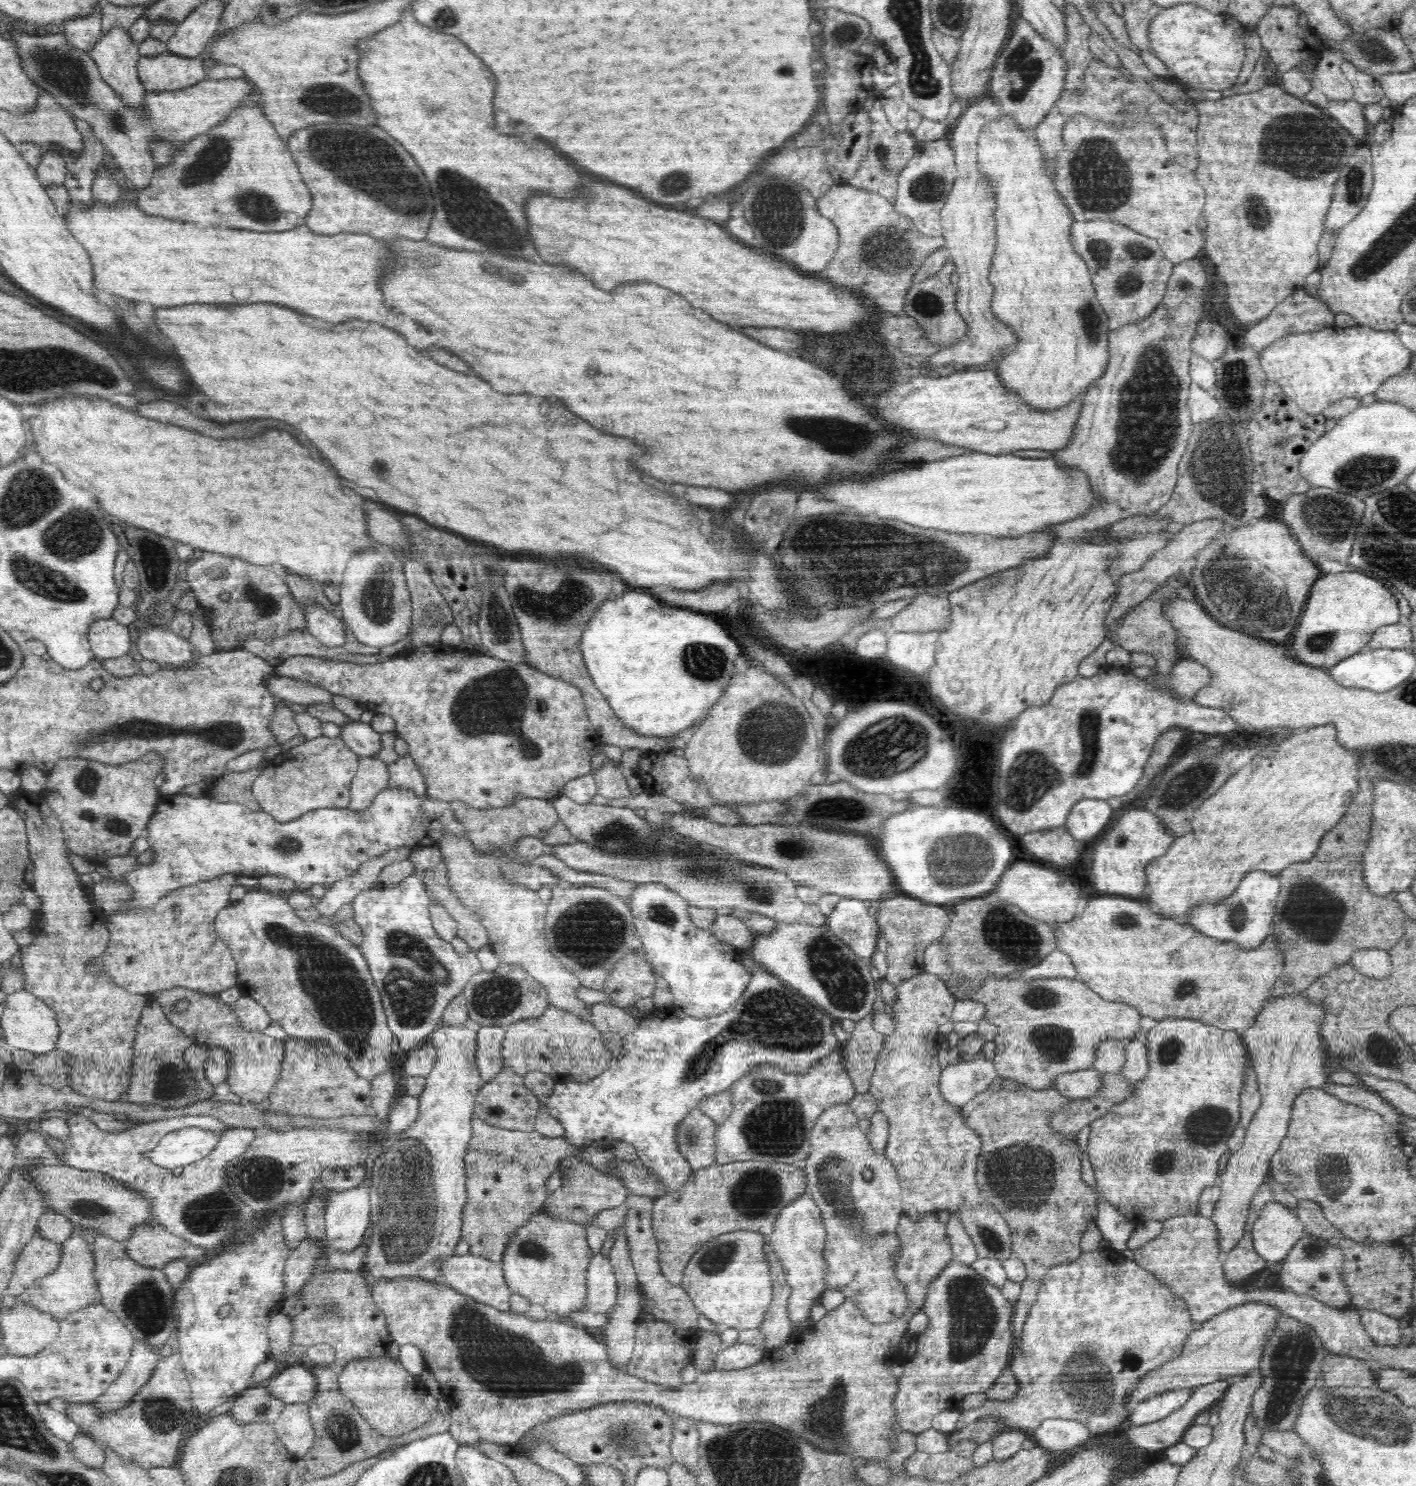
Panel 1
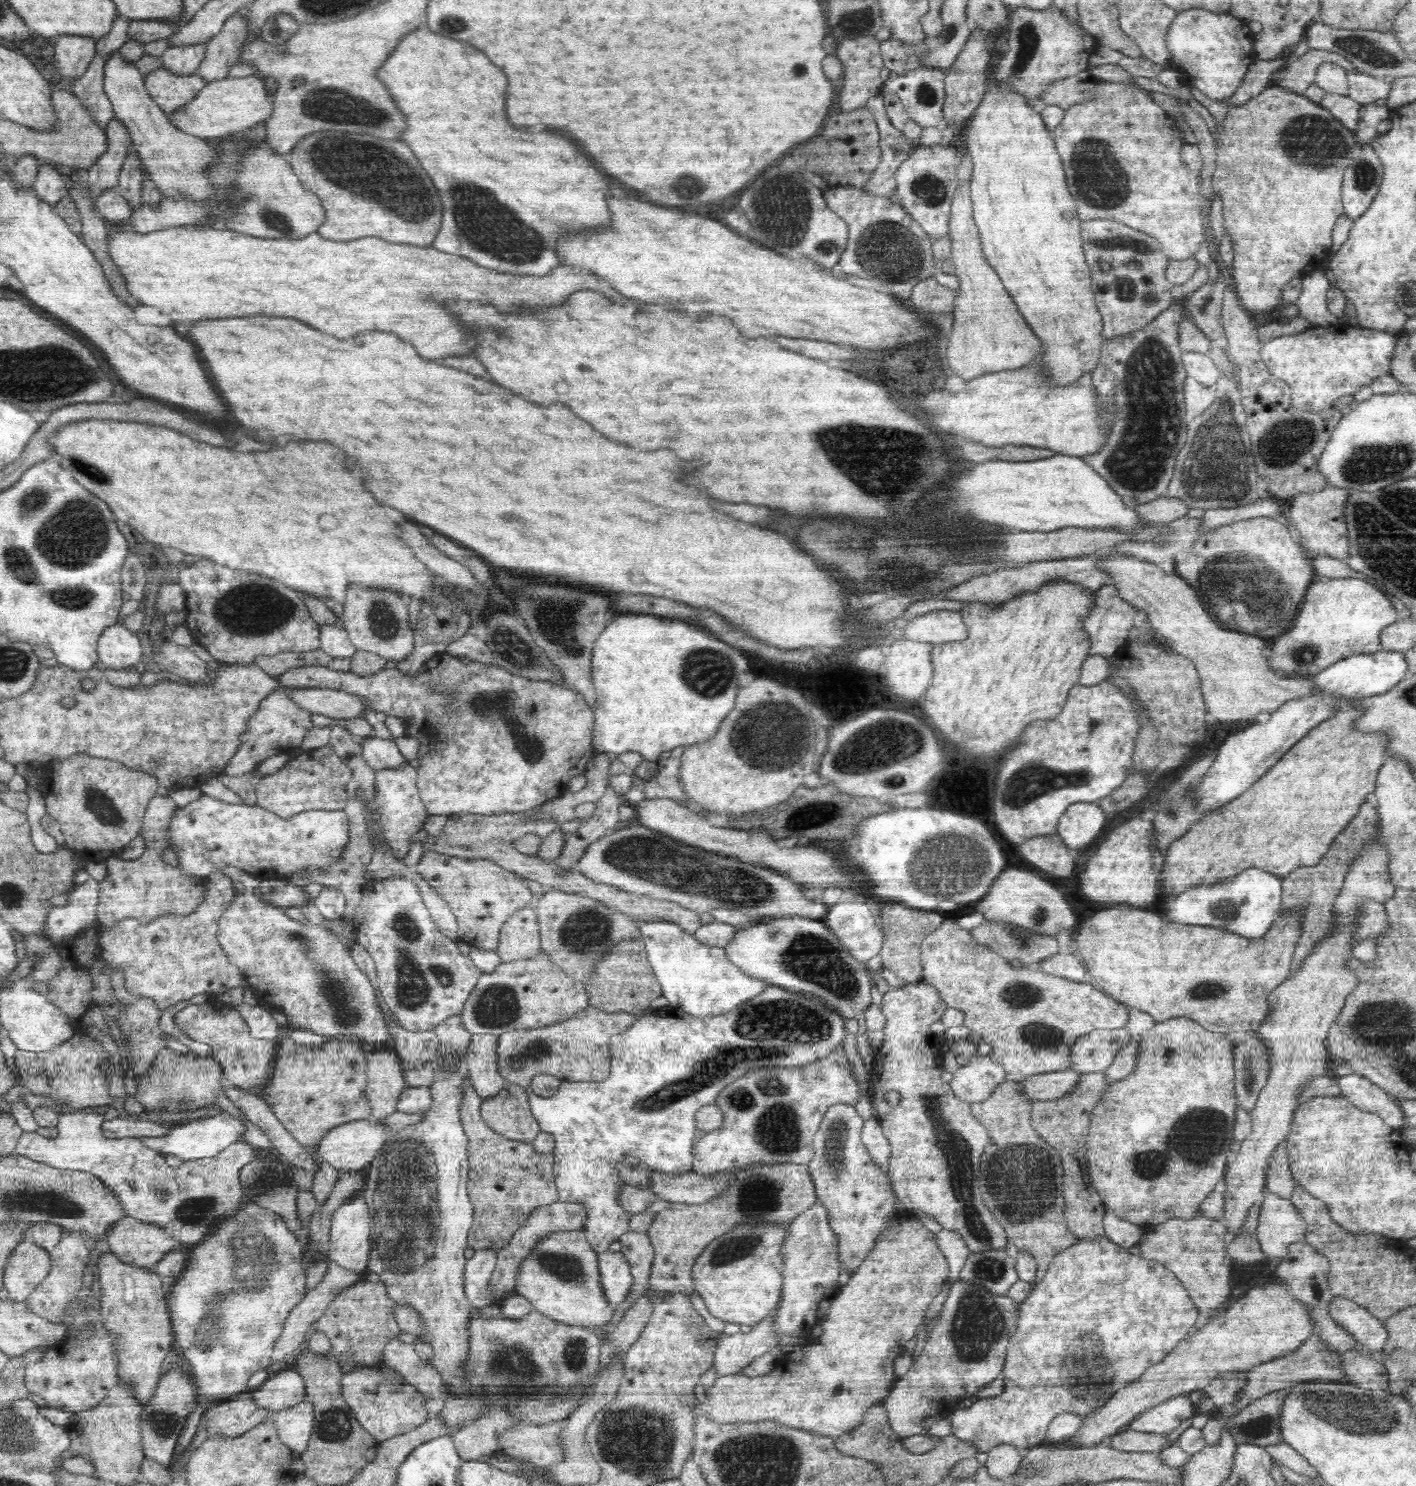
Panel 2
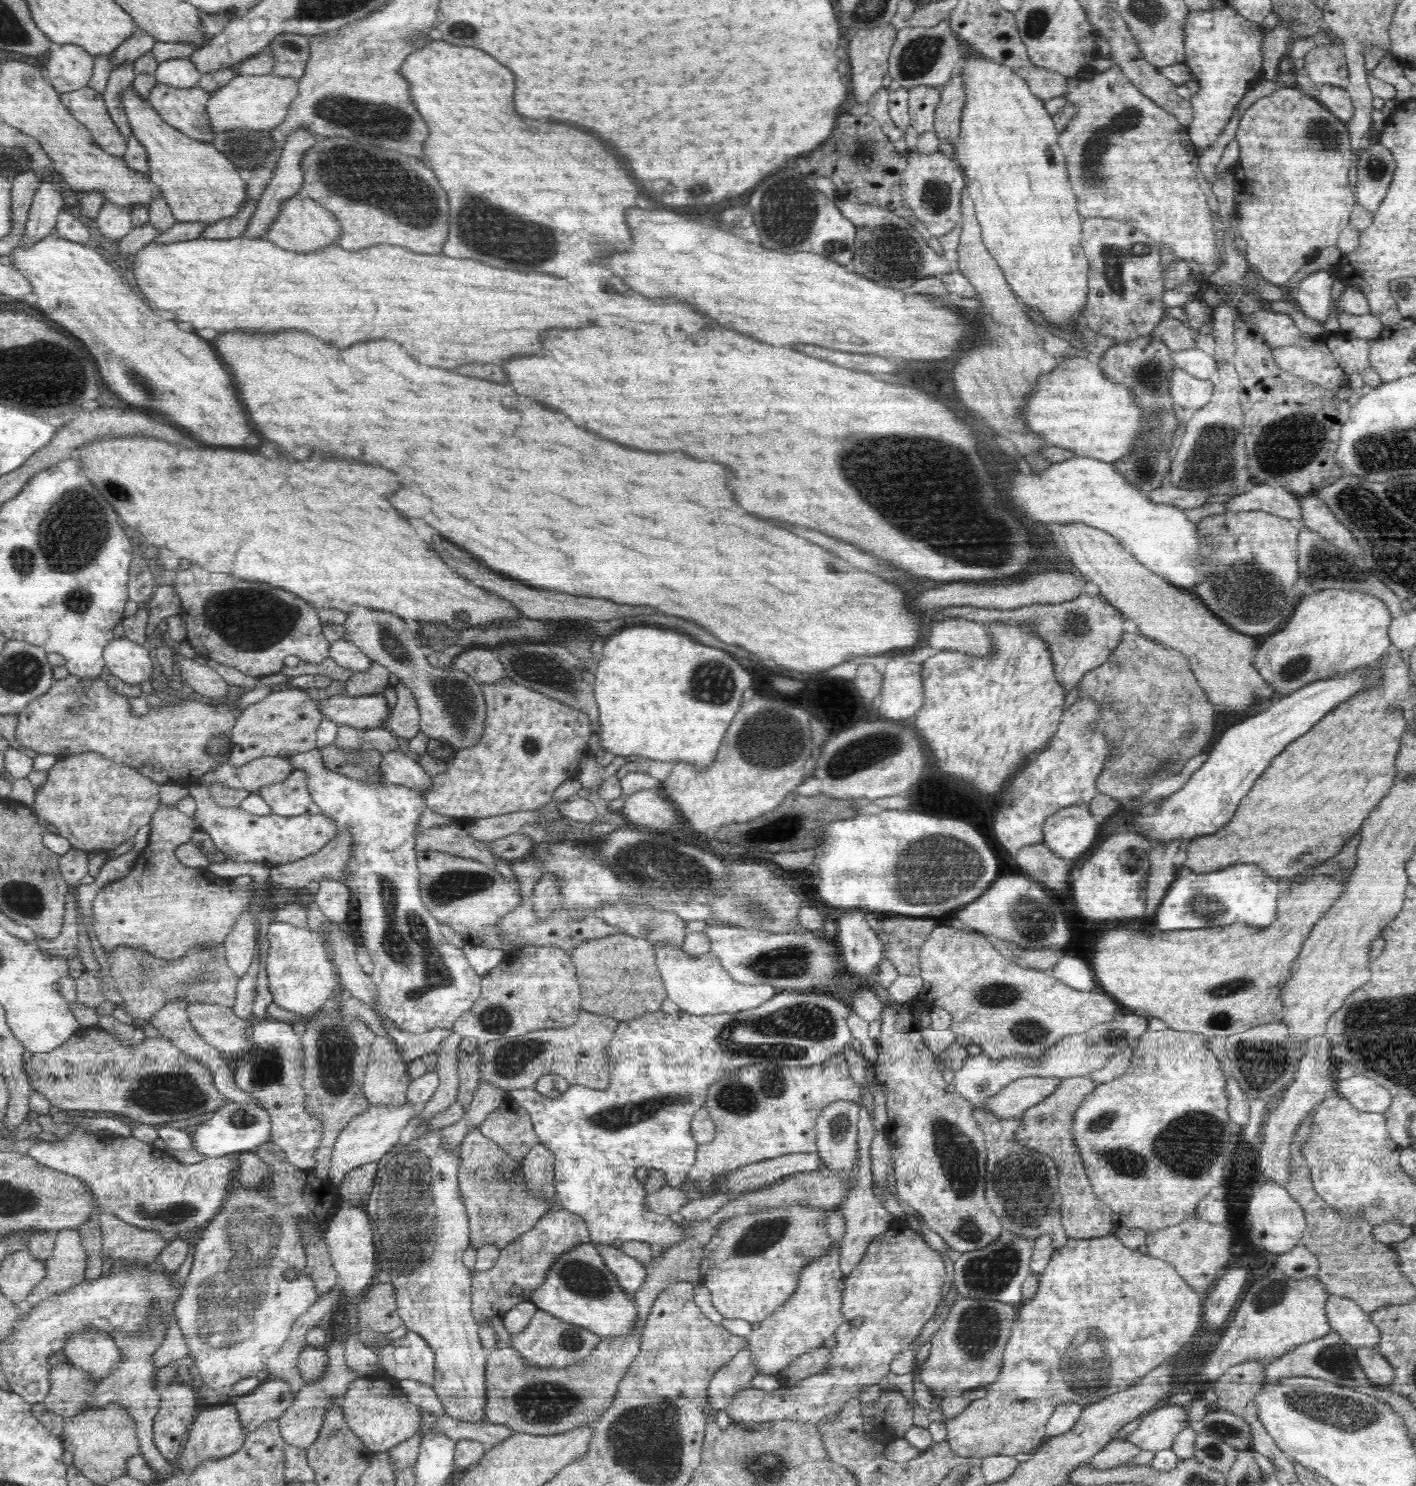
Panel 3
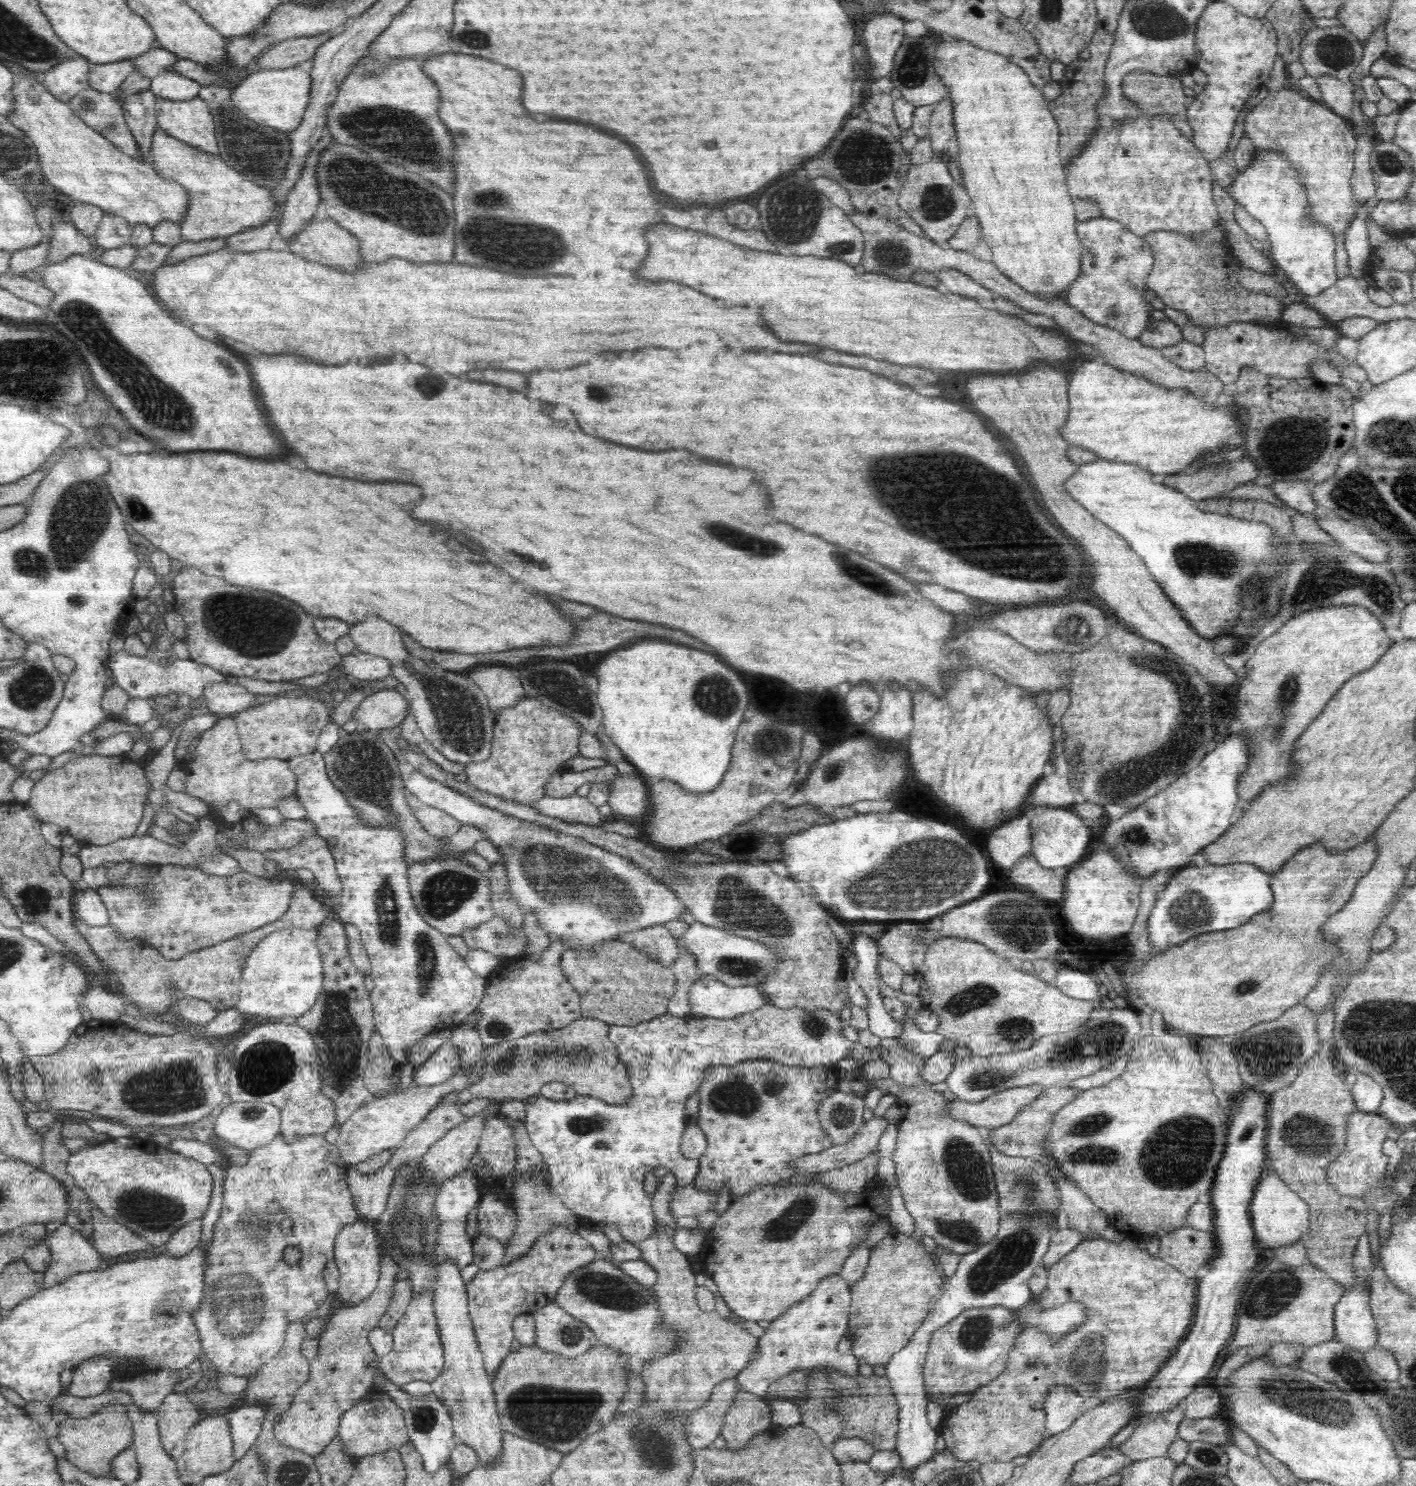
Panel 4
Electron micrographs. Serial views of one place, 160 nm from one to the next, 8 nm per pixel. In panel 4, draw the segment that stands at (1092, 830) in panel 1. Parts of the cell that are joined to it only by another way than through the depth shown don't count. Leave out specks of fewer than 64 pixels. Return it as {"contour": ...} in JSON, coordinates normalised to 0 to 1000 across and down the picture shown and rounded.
{"contour":[[[754,543],[737,544],[730,549],[728,554],[729,572],[735,583],[746,585],[760,582],[767,575],[771,565],[770,556],[768,556],[763,549]]]}

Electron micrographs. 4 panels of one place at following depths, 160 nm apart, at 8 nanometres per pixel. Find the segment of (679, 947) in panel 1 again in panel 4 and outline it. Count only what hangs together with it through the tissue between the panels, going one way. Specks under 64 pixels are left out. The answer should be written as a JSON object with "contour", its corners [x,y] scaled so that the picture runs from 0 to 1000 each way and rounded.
{"contour":[[[495,656],[486,665],[487,684],[518,685],[542,676],[536,664],[513,664],[501,656]]]}

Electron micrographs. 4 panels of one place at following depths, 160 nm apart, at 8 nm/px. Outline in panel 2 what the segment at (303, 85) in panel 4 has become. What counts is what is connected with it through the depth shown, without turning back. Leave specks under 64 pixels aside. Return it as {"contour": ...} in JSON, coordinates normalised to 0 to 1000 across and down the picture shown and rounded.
{"contour":[[[182,50],[169,52],[160,52],[145,56],[128,75],[118,78],[119,82],[131,90],[150,96],[167,90],[174,90],[179,83],[192,79],[194,63],[190,63],[188,59]]]}

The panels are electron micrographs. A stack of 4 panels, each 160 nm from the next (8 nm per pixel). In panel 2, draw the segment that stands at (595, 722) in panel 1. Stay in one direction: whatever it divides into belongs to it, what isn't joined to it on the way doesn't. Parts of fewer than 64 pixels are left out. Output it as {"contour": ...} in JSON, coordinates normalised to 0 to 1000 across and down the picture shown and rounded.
{"contour":[[[347,384],[347,390],[360,402],[366,414],[371,419],[377,432],[384,437],[386,441],[396,452],[400,463],[408,465],[415,475],[420,477],[421,465],[417,454],[417,443],[419,431],[434,417],[435,411],[431,401],[424,401],[421,398],[414,398],[405,394],[386,393],[386,392],[371,392],[370,388],[359,384]]]}

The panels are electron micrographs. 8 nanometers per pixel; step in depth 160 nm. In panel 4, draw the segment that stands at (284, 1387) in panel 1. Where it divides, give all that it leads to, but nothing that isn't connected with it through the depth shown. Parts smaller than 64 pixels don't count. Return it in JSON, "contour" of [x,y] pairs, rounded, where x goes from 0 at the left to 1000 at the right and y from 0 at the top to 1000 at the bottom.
{"contour":[[[172,944],[160,952],[165,970],[165,981],[172,980],[184,966],[189,949],[184,944]]]}

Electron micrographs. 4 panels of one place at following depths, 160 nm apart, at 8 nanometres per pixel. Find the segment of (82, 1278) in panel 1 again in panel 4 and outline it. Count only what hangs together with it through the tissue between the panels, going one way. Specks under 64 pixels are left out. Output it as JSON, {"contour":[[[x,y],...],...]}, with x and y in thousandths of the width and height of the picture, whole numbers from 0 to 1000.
{"contour":[[[47,822],[31,835],[35,839],[36,849],[30,856],[30,867],[46,863],[53,857],[70,855],[72,843]]]}

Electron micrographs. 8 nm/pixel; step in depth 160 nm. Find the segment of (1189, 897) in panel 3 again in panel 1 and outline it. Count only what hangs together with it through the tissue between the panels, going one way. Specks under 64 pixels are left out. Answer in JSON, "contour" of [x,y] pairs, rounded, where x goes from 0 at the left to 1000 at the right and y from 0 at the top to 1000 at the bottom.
{"contour":[[[887,585],[878,591],[874,598],[867,604],[864,604],[862,607],[849,607],[849,608],[843,610],[836,620],[851,630],[860,633],[870,634],[877,639],[884,639],[891,636],[898,629],[903,599],[903,589]]]}

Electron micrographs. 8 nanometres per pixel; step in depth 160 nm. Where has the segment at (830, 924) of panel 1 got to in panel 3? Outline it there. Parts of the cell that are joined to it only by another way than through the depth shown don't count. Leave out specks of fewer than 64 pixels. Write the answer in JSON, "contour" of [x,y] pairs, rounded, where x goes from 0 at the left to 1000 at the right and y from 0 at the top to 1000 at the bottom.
{"contour":[[[597,612],[590,622],[598,653],[612,664],[616,663],[612,657],[624,645],[624,635],[614,624],[612,615],[609,612]]]}

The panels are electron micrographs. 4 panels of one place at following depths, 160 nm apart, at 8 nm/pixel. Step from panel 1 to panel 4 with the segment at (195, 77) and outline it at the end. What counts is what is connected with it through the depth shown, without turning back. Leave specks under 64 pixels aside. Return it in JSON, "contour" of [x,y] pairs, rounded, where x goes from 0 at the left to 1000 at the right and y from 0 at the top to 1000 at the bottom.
{"contour":[[[111,66],[109,69],[112,86],[144,102],[154,104],[152,83],[148,72],[143,66],[133,68]]]}

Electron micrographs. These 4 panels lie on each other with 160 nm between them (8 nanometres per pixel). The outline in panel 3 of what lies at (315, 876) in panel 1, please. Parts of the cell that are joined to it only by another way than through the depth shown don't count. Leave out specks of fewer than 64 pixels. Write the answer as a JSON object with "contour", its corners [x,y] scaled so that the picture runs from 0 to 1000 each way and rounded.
{"contour":[[[136,528],[133,530],[133,534],[139,541],[136,551],[137,557],[147,561],[153,571],[167,581],[178,580],[192,585],[225,573],[239,561],[237,553],[227,548],[212,548],[205,550],[198,550],[194,548],[181,549],[170,544],[155,542],[150,538],[148,531],[144,528]]]}

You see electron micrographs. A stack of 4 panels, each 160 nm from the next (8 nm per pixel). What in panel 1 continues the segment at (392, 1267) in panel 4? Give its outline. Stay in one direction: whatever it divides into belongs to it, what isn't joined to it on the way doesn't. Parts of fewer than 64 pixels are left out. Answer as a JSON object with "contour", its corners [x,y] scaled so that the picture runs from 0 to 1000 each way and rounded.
{"contour":[[[202,944],[198,954],[193,958],[196,968],[201,972],[203,977],[213,983],[215,979],[221,974],[222,961],[218,944]]]}

